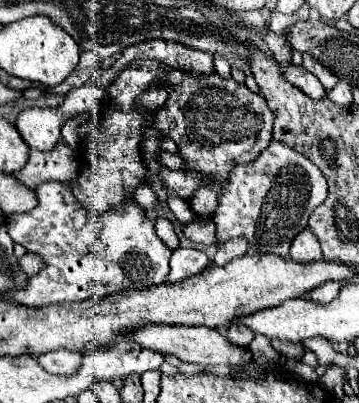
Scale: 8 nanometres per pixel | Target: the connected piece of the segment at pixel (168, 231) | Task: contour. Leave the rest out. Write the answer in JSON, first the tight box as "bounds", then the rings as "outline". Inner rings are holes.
{"bounds":[156,218,178,250],"outline":[[[158,218],[158,220],[156,220],[156,232],[158,232],[160,240],[162,240],[170,250],[176,250],[176,248],[178,248],[178,236],[176,236],[174,226],[172,226],[170,220]]]}

